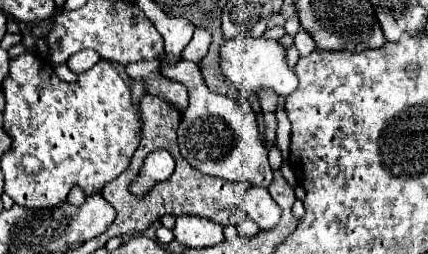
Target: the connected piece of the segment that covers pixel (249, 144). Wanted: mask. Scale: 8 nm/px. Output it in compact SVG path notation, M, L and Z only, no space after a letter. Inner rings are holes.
M180 60L172 66L162 64L160 76L182 82L184 86L188 86L188 92L190 92L190 104L178 128L178 146L180 146L182 158L192 168L204 174L218 176L230 182L246 180L252 186L268 188L272 182L272 168L268 164L268 150L262 144L258 134L258 122L252 106L236 98L210 92L194 62Z

